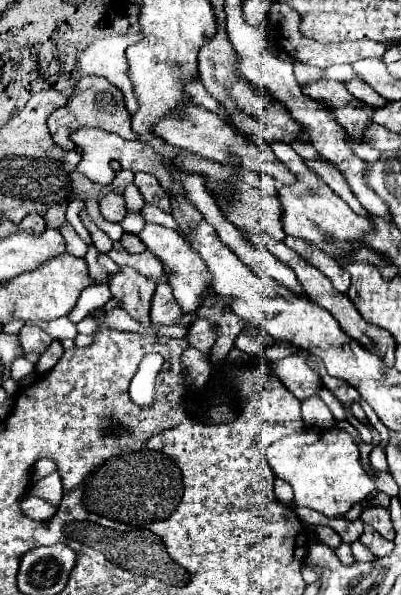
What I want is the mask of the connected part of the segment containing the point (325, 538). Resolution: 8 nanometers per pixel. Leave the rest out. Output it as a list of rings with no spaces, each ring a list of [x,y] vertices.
[[[313,527],[313,531],[315,531],[315,535],[317,535],[323,543],[327,543],[329,547],[337,547],[337,545],[341,543],[339,535],[337,535],[331,527]]]

